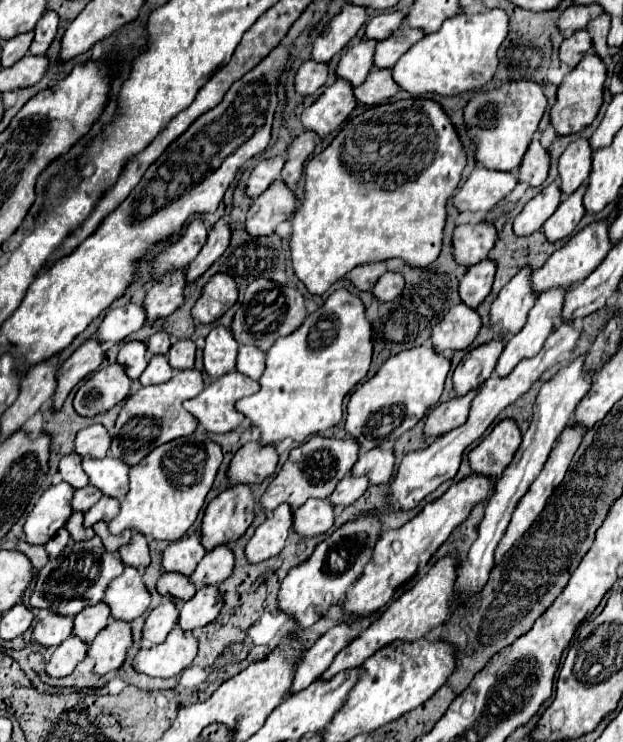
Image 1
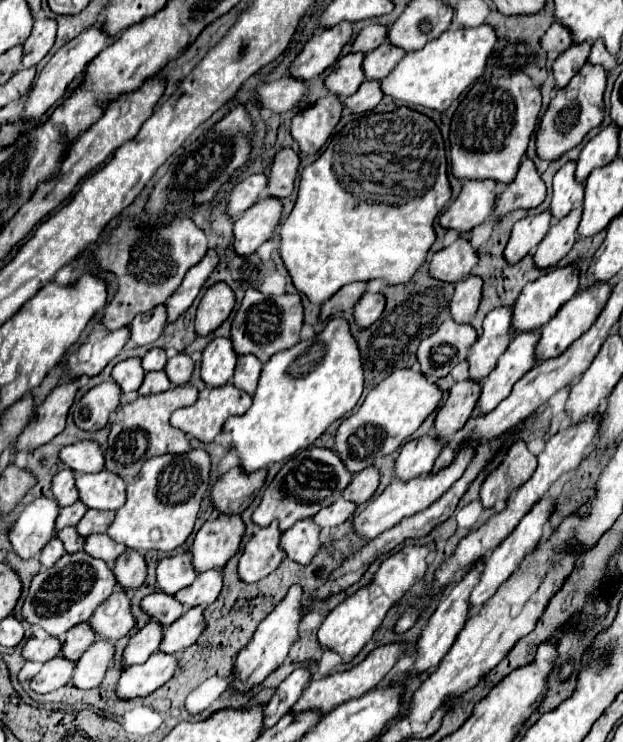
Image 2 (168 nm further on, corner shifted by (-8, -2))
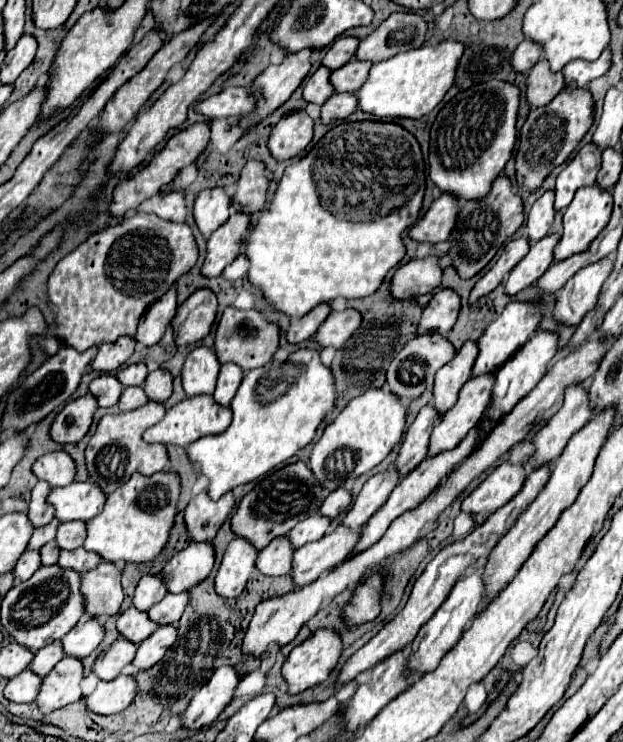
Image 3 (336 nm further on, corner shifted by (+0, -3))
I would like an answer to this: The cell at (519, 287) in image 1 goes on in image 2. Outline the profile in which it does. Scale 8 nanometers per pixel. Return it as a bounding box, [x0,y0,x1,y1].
[467,308,511,382]

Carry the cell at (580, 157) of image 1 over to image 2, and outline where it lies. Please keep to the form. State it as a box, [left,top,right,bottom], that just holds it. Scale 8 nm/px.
[549,162,583,222]

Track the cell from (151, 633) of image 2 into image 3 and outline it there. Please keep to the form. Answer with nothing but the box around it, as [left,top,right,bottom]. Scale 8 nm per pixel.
[93,639,137,681]

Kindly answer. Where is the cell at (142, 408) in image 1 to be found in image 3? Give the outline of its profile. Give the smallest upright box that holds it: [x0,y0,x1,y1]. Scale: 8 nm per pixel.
[85,401,169,495]

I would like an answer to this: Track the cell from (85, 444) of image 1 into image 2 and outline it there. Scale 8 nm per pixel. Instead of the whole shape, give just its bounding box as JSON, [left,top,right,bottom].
[59,442,103,474]

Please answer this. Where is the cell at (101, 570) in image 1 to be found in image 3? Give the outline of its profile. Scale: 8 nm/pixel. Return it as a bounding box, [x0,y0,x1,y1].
[1,565,85,651]

